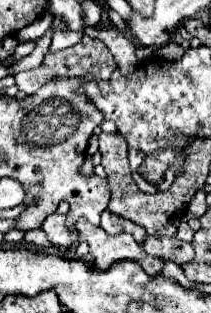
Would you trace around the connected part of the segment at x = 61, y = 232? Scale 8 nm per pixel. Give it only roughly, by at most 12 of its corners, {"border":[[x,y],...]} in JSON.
{"border":[[53,213],[42,229],[51,244],[69,248],[65,215]]}

